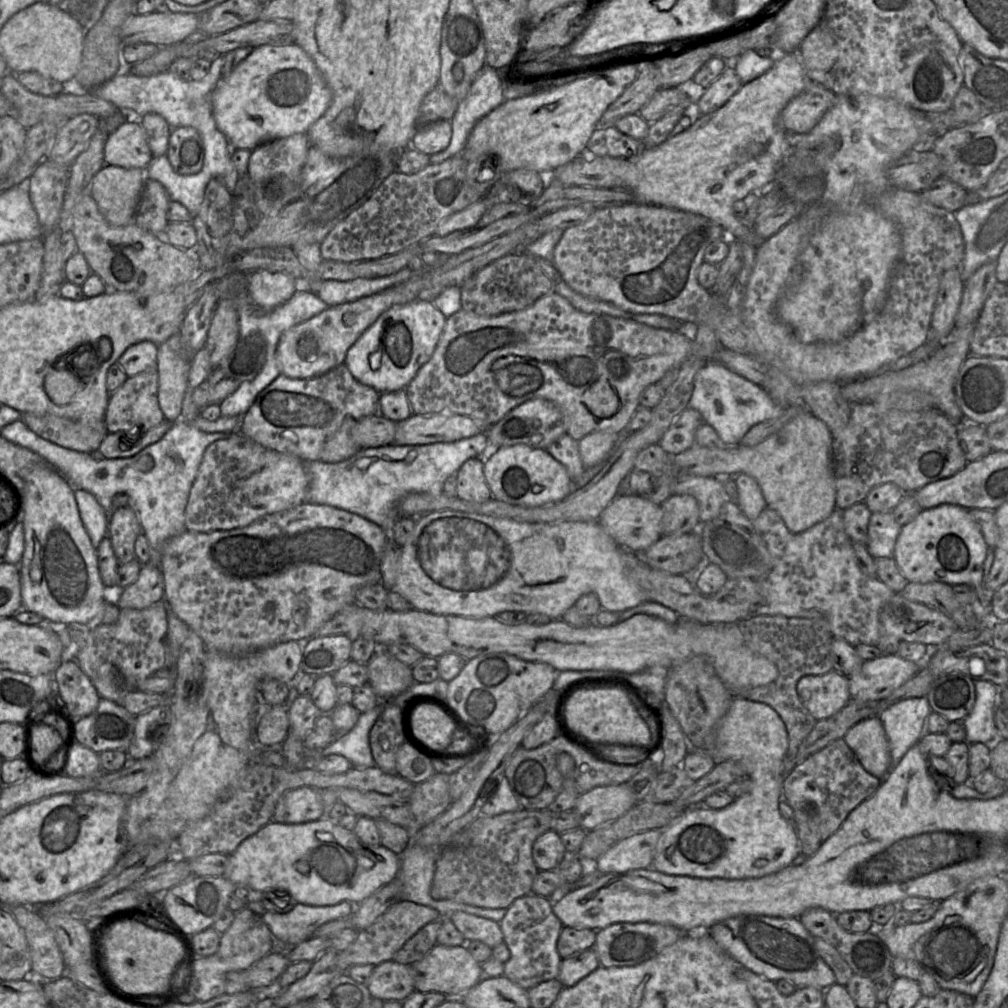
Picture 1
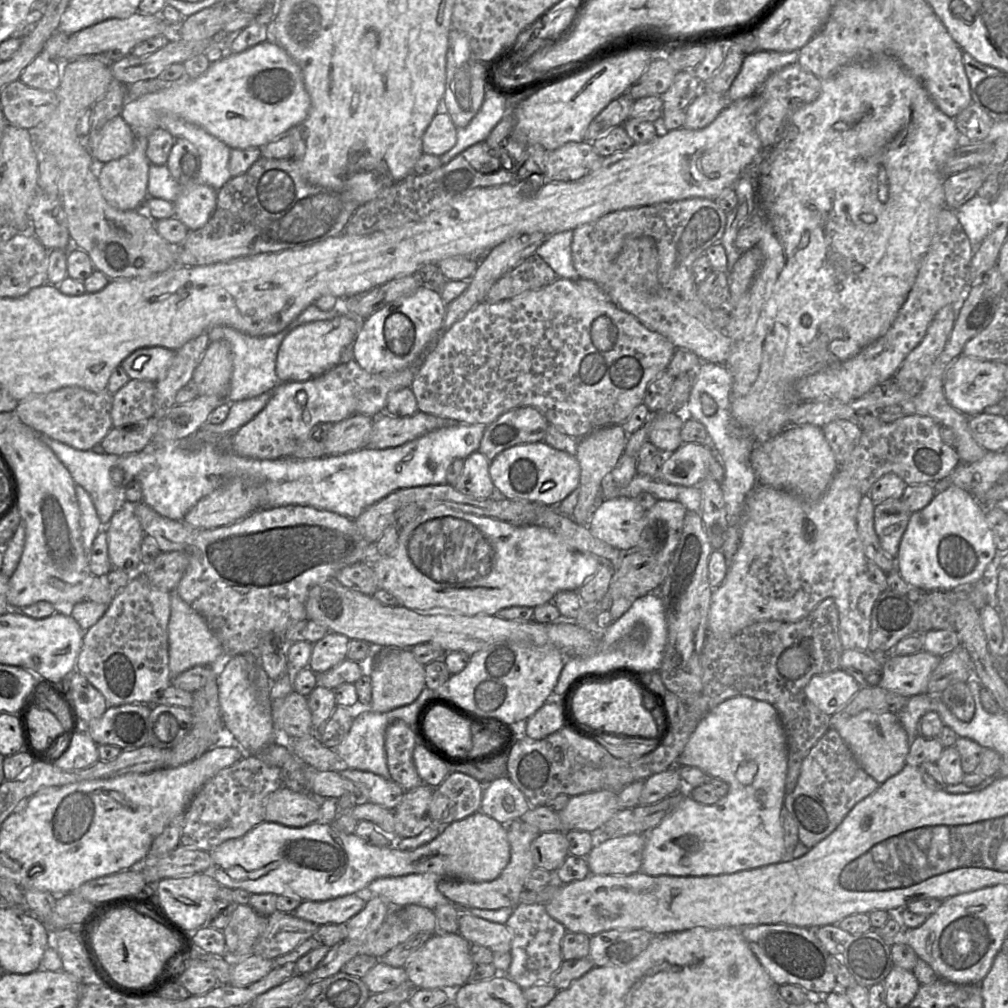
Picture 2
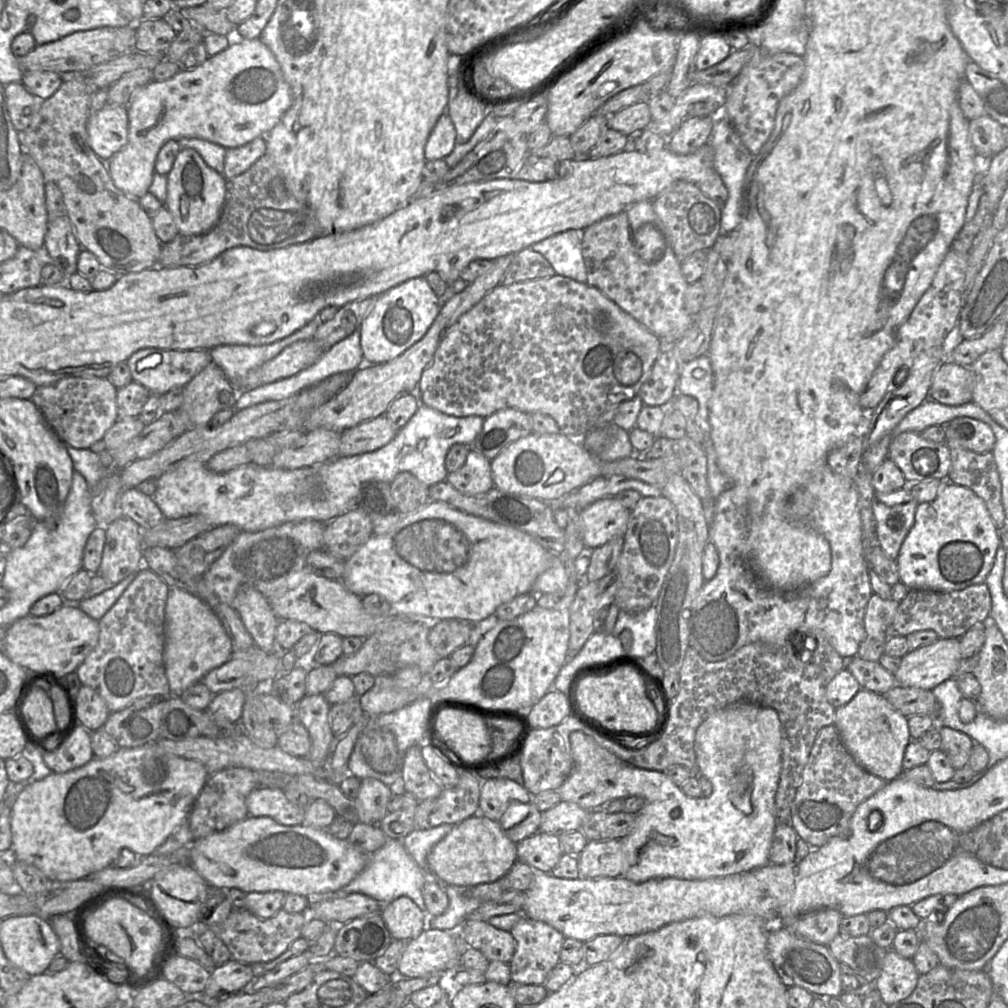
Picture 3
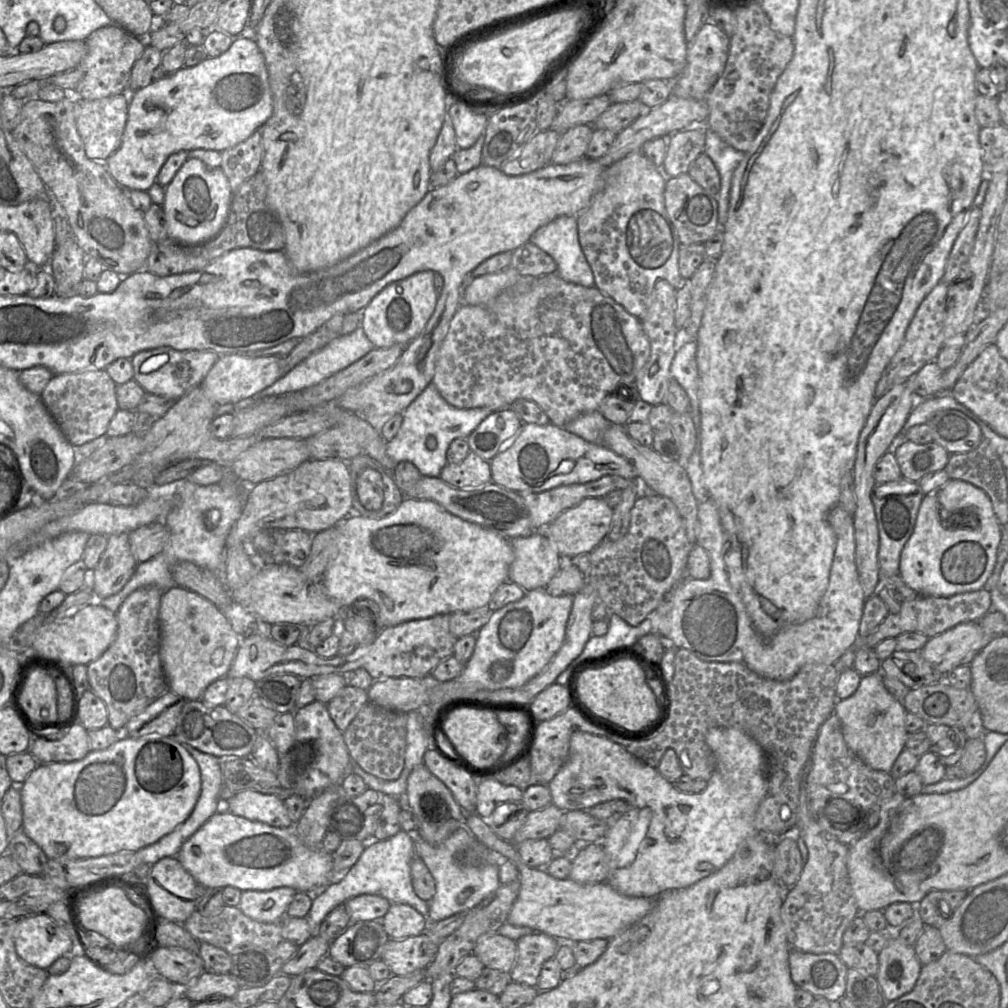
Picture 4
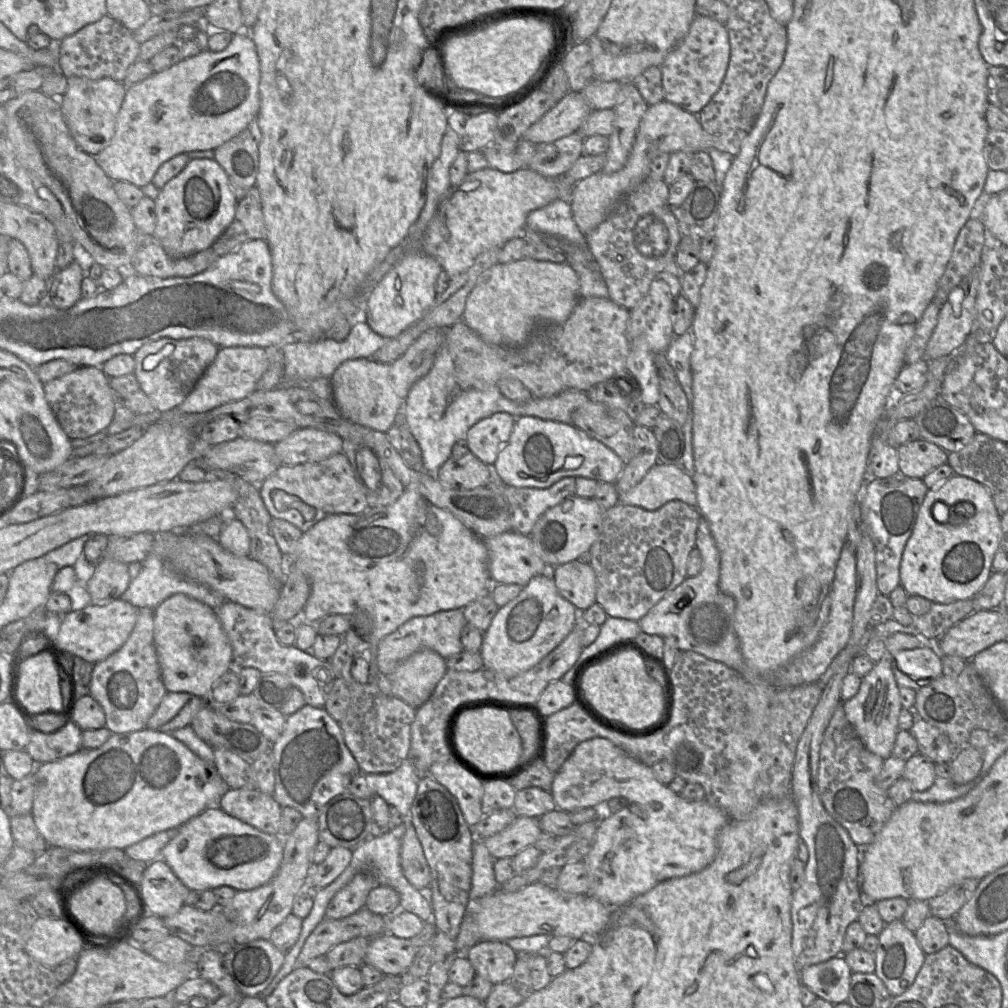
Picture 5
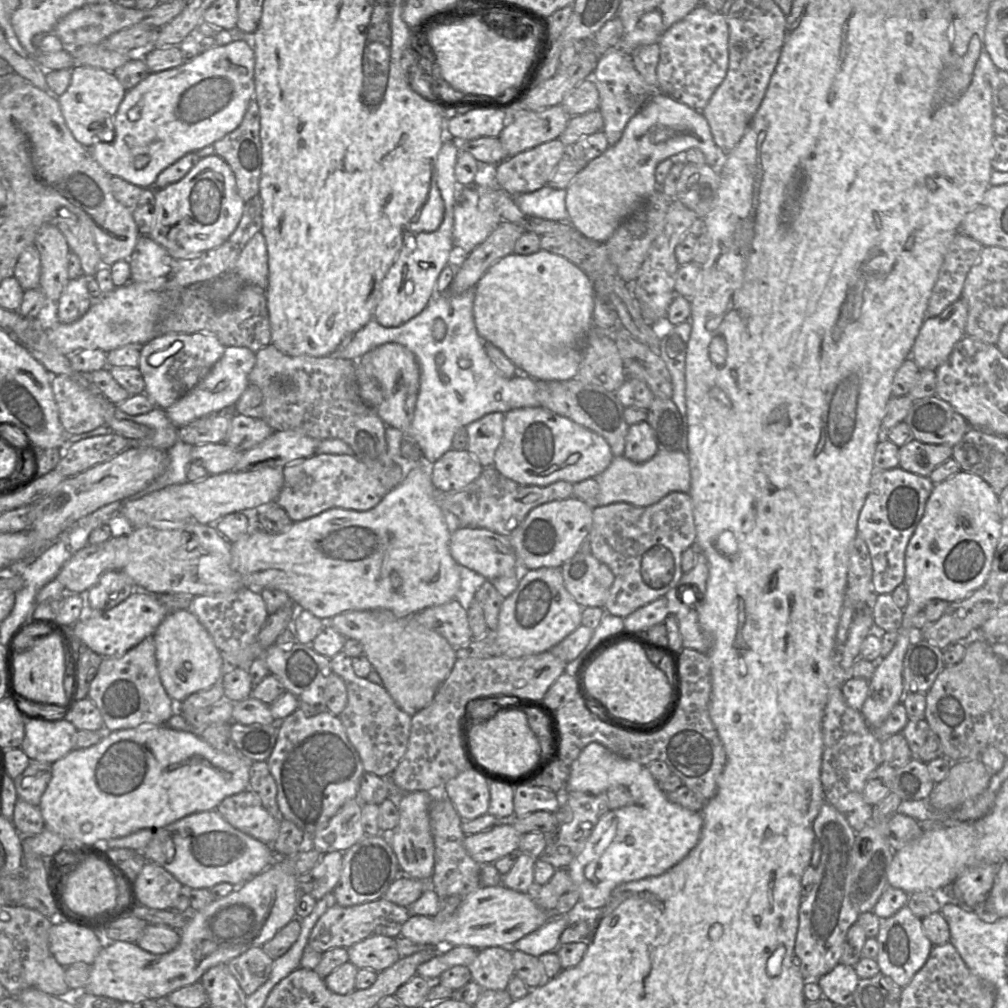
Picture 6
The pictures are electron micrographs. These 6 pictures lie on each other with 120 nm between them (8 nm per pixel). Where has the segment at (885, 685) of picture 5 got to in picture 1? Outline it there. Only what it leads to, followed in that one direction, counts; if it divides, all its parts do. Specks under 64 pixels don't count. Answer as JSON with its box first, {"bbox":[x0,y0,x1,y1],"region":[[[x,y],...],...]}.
{"bbox":[843,715,891,779],"region":[[[878,715],[859,721],[843,737],[866,771],[884,779],[891,770],[888,739]]]}

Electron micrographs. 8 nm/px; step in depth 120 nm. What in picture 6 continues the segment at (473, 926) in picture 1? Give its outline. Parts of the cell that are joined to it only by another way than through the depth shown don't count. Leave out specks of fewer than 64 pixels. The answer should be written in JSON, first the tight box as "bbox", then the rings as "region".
{"bbox":[468,946,514,990],"region":[[[498,946],[478,950],[468,968],[471,980],[483,990],[505,990],[514,975],[512,950]]]}

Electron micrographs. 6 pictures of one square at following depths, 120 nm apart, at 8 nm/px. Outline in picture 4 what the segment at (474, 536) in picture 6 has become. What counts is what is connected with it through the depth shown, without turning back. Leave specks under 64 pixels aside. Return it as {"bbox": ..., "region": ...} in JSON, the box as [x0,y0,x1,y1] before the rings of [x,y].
{"bbox":[508,530,561,592],"region":[[[543,530],[528,537],[510,539],[515,558],[510,565],[508,581],[526,592],[545,588],[561,568],[561,557]]]}

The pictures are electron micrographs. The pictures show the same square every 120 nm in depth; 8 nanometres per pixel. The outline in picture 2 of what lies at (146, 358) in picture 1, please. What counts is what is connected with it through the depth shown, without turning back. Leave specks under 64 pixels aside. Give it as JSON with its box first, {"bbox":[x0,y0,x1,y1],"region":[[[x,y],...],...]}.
{"bbox":[120,347,174,382],"region":[[[165,347],[139,348],[127,356],[120,364],[130,379],[156,382],[170,367],[174,351]]]}

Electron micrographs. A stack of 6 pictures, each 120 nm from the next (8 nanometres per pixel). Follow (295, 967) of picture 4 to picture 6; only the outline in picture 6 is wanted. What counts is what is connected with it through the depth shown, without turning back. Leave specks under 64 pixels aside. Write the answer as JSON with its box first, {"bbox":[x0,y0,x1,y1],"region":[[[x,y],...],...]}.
{"bbox":[307,897,410,953],"region":[[[382,897],[371,902],[349,907],[331,903],[312,928],[307,945],[316,951],[324,953],[336,947],[348,949],[350,946],[374,935],[396,938],[400,935],[403,924],[410,916],[408,907],[399,906]]]}

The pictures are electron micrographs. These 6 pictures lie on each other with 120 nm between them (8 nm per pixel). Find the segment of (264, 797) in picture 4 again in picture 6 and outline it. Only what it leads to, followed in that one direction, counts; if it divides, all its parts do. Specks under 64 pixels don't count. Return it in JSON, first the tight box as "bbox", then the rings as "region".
{"bbox":[215,789,281,844],"region":[[[251,789],[226,797],[215,810],[231,826],[265,844],[277,838],[281,818],[270,814]]]}

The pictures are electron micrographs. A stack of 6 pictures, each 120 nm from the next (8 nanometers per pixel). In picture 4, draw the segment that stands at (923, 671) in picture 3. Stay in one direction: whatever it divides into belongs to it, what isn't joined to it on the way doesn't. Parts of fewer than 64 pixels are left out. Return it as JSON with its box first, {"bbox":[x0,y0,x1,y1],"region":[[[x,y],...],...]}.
{"bbox":[920,621,992,676],"region":[[[978,621],[967,622],[929,638],[920,652],[945,676],[958,666],[970,665],[992,638],[984,632]]]}

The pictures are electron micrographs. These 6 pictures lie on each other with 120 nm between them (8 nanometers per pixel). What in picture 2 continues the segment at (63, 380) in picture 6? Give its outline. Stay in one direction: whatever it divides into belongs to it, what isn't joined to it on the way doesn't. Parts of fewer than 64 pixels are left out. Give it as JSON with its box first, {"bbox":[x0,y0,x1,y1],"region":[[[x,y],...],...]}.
{"bbox":[15,386,113,450],"region":[[[76,386],[62,387],[47,394],[30,395],[22,399],[15,414],[37,434],[45,435],[77,450],[90,450],[99,444],[113,427],[112,395],[107,390],[96,393]]]}

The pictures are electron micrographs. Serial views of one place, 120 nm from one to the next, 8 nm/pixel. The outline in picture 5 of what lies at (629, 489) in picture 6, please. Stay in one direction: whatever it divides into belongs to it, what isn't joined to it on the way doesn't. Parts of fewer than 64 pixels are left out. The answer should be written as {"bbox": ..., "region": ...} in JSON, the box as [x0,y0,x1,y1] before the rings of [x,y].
{"bbox":[619,463,697,511],"region":[[[656,463],[642,481],[625,494],[619,494],[619,503],[655,511],[672,500],[680,500],[697,508],[696,487],[693,478],[678,465]]]}

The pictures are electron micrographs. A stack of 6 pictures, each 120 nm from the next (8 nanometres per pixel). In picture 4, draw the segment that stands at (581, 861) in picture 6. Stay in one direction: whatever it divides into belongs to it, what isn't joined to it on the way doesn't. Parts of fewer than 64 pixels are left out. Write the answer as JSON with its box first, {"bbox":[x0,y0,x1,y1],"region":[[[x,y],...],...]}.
{"bbox":[547,728,768,898],"region":[[[711,728],[705,735],[705,741],[715,756],[716,768],[711,778],[707,782],[706,789],[701,793],[693,794],[679,791],[672,783],[668,782],[659,773],[657,768],[651,767],[640,761],[632,754],[627,752],[623,746],[607,739],[606,737],[601,737],[582,731],[575,731],[572,733],[570,737],[568,758],[556,776],[547,785],[552,795],[552,804],[563,812],[589,810],[599,803],[614,801],[617,799],[627,800],[631,804],[631,809],[627,813],[623,814],[615,822],[610,821],[610,828],[604,839],[601,842],[593,842],[601,843],[605,848],[609,866],[609,876],[606,882],[609,883],[619,893],[632,897],[657,898],[665,892],[691,886],[692,884],[722,868],[734,856],[741,843],[748,836],[756,833],[753,827],[755,813],[768,789],[767,759],[765,752],[753,738],[736,728]]]}

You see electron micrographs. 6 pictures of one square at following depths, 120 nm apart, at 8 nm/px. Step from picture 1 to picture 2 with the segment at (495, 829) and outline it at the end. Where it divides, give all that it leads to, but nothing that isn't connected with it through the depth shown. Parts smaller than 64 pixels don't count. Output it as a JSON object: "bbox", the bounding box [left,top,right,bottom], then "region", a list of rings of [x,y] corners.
{"bbox":[437,818,540,910],"region":[[[517,818],[505,825],[510,844],[510,860],[501,874],[492,881],[470,882],[450,878],[440,878],[437,889],[447,899],[468,908],[497,910],[501,908],[514,908],[519,904],[520,894],[525,890],[524,882],[529,873],[534,869],[531,844],[540,834],[537,828]]]}

